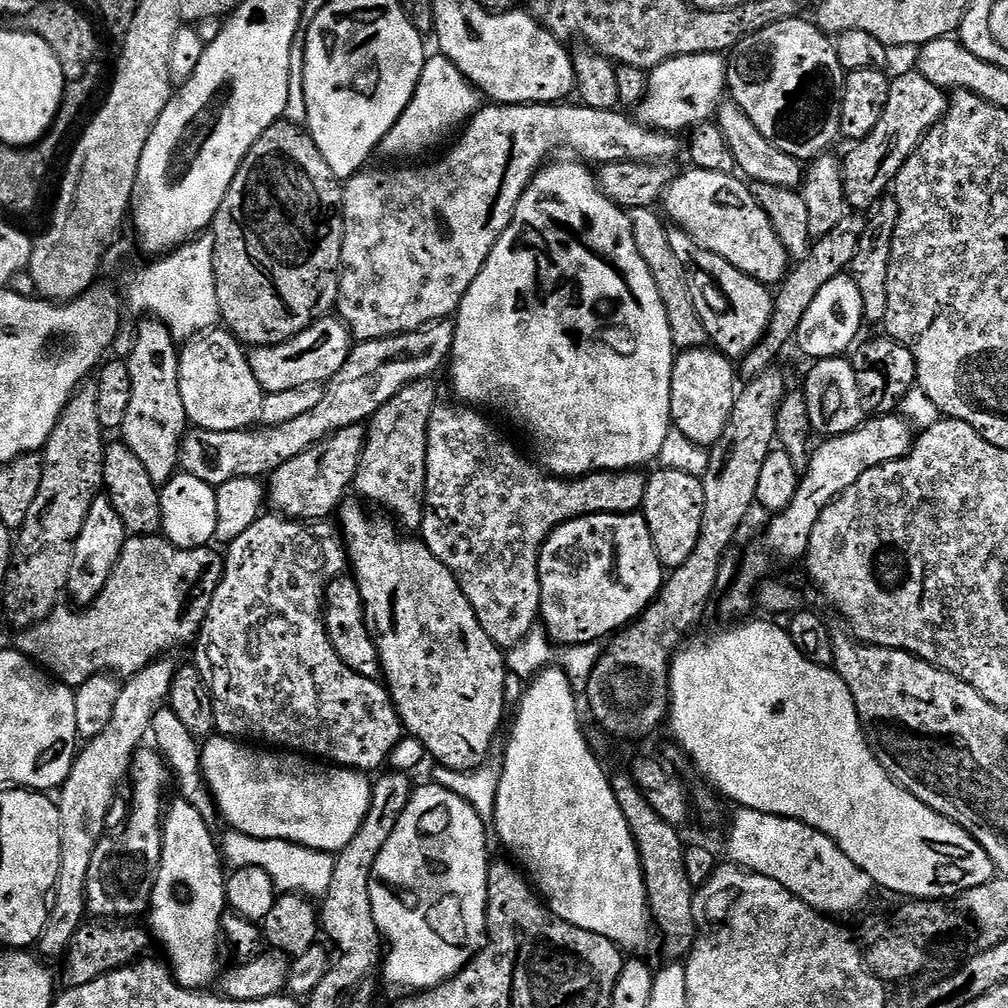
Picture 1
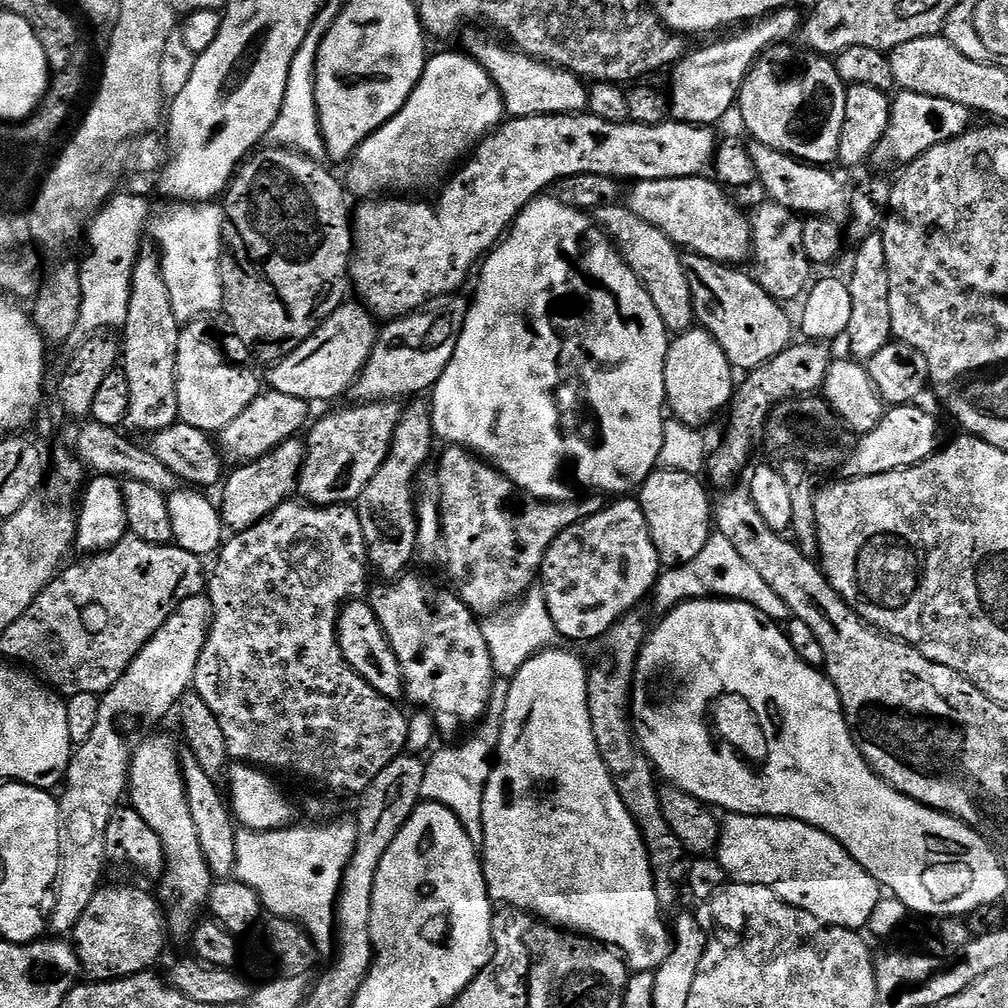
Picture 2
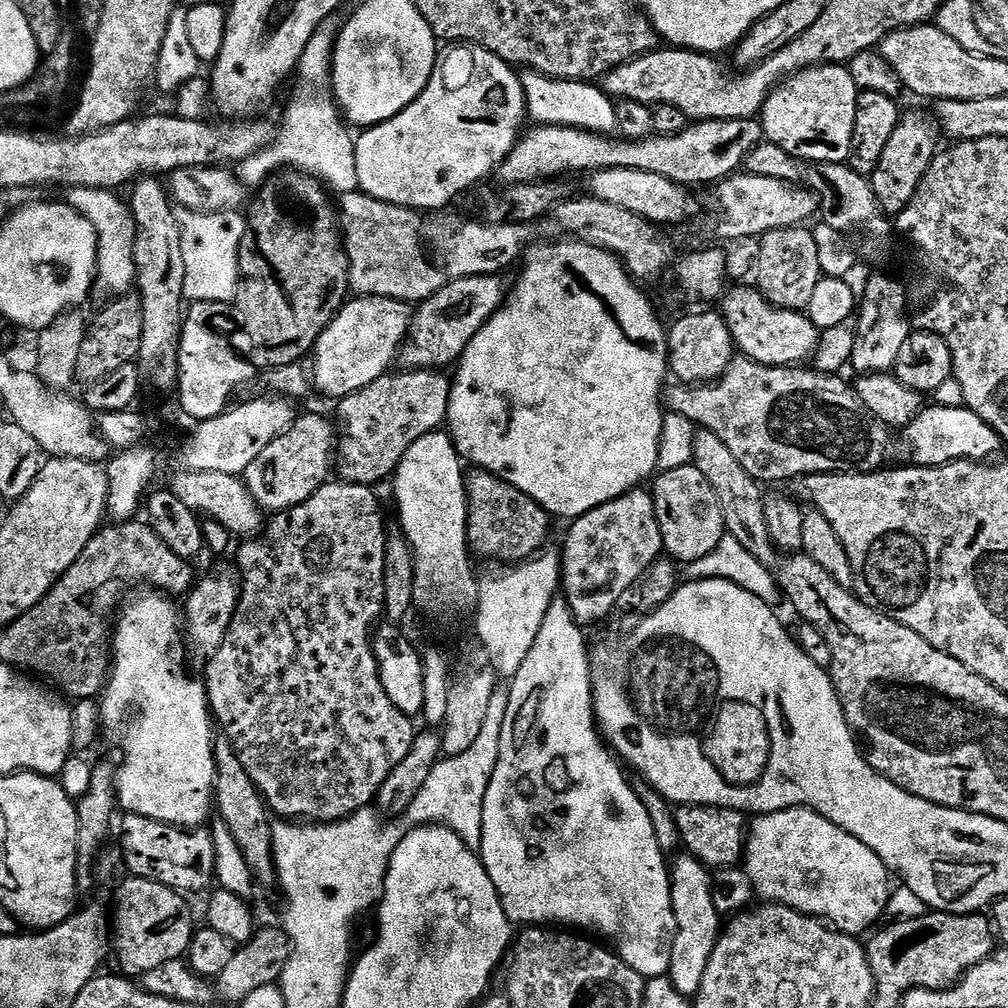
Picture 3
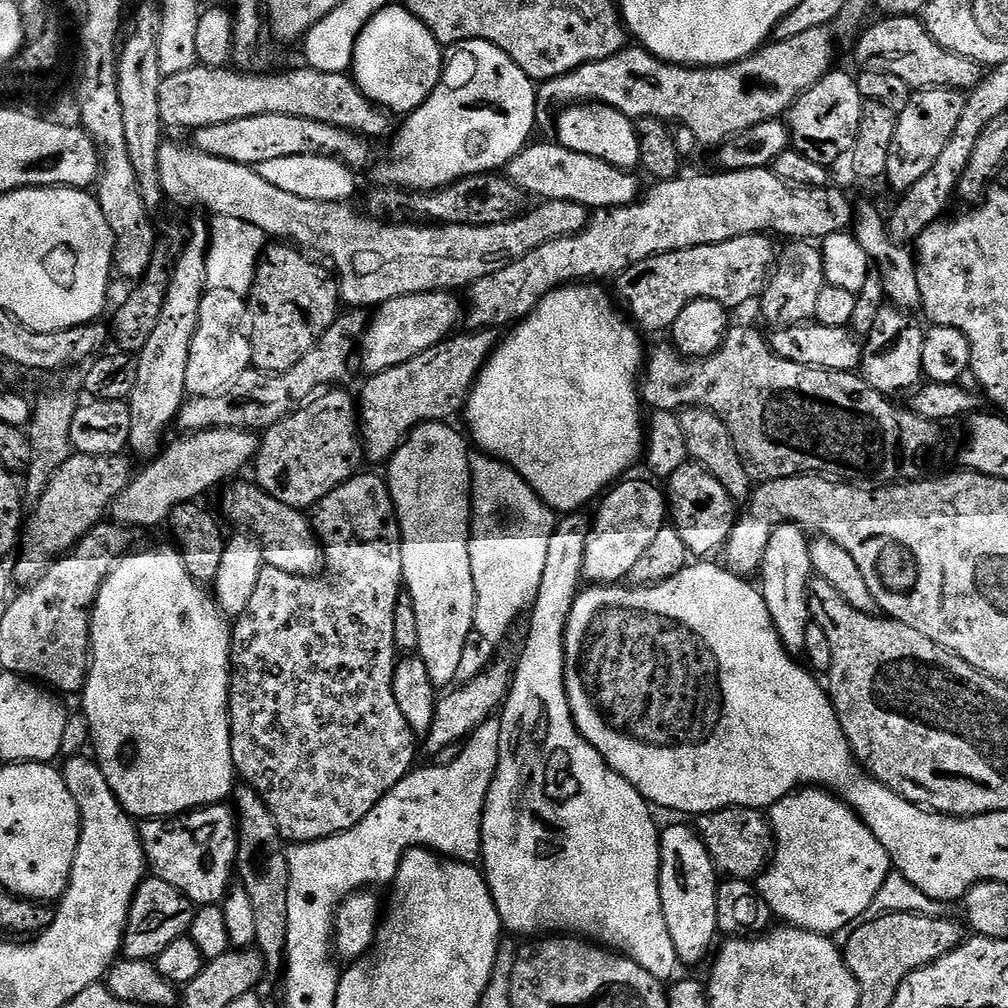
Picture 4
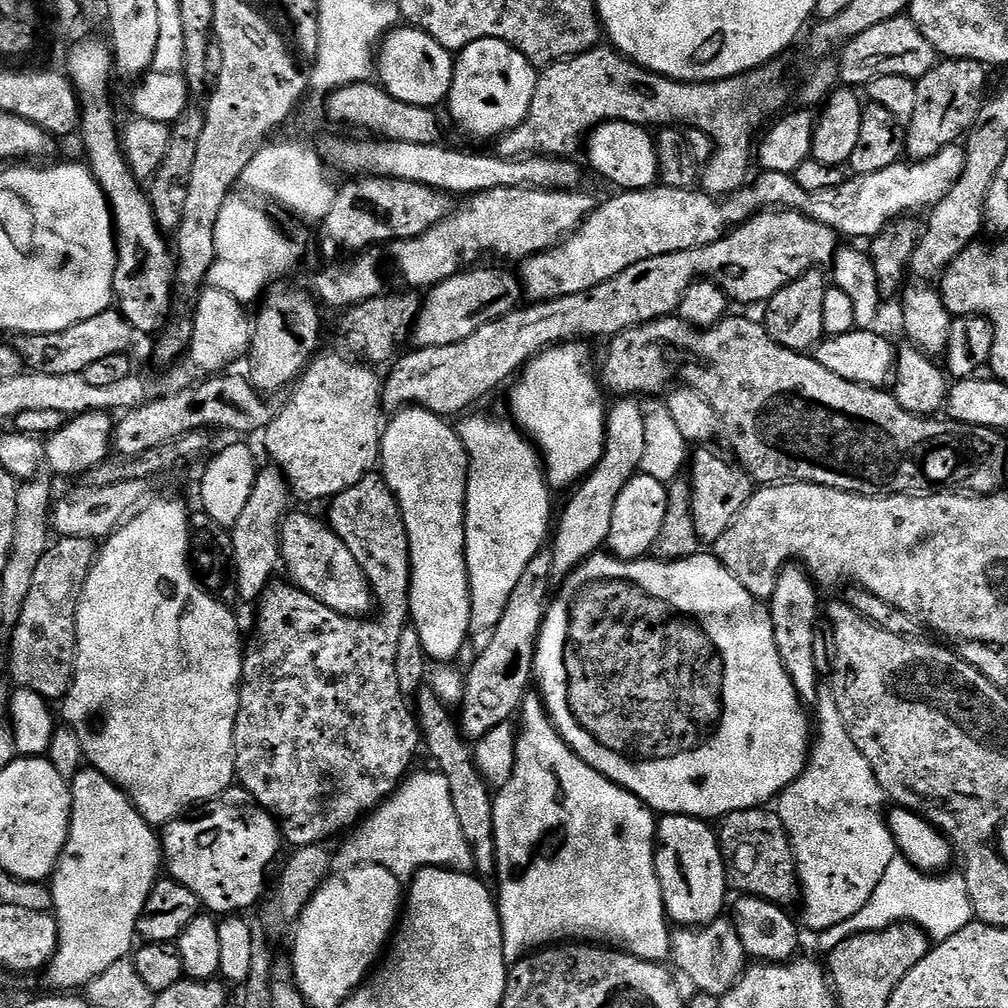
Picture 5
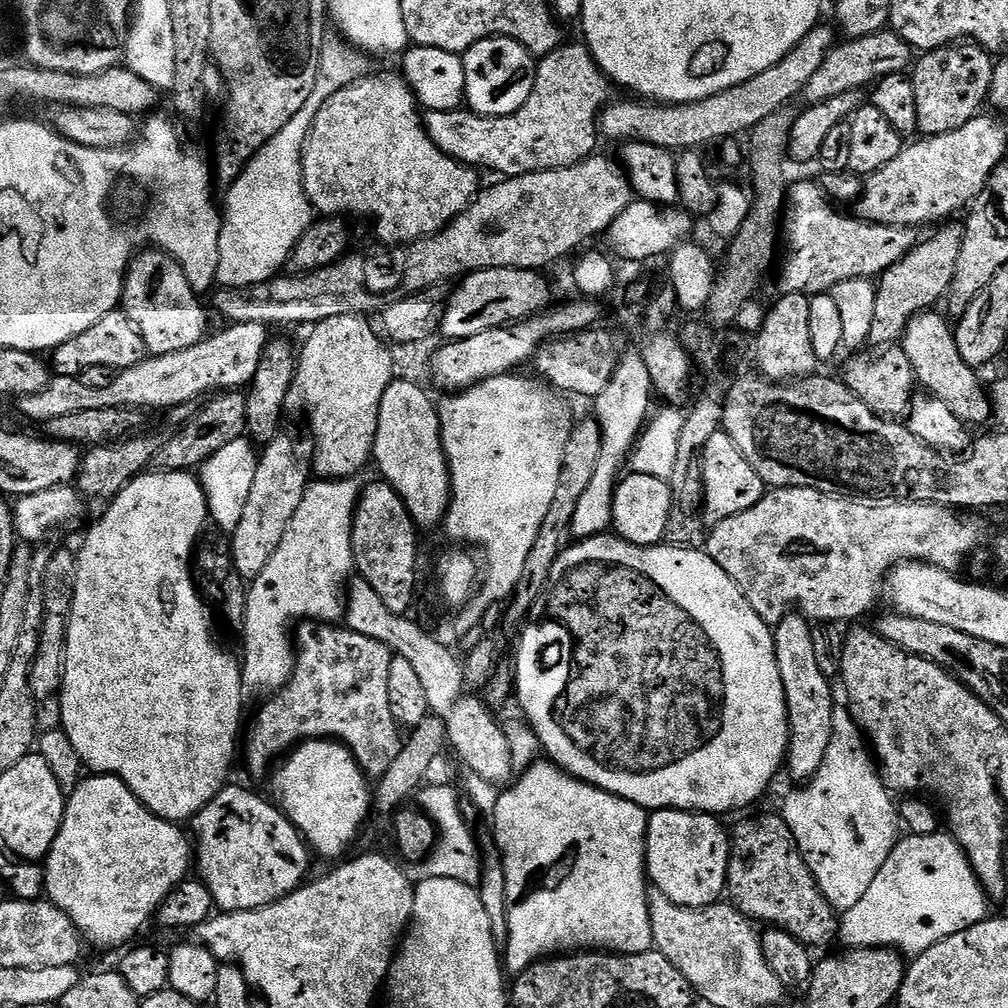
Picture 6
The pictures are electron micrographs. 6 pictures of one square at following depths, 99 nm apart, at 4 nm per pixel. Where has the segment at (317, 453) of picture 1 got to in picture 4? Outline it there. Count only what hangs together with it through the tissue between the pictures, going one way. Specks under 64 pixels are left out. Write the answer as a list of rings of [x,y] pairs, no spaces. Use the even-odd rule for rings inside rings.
[[[468,330],[465,336],[453,335],[435,348],[402,362],[390,370],[371,373],[358,395],[358,427],[364,455],[383,465],[391,460],[408,433],[420,424],[448,422],[455,412],[465,411],[468,395],[476,384],[476,377],[484,369],[498,344],[492,330]]]

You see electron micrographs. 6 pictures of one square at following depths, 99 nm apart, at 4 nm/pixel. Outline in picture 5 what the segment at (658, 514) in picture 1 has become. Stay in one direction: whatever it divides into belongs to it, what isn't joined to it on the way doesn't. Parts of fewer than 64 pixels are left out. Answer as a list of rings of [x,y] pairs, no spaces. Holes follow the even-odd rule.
[[[700,446],[690,456],[690,479],[692,481],[692,513],[694,530],[698,530],[701,541],[714,542],[726,534],[726,530],[738,518],[742,506],[752,497],[754,481],[739,463],[723,460],[713,449]]]

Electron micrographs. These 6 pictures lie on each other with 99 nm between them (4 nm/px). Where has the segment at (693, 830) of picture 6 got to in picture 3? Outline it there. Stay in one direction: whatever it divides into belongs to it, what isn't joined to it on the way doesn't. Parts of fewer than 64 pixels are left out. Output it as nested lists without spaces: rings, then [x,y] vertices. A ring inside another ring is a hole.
[[[677,855],[675,857],[677,860],[673,859],[670,864],[672,909],[677,930],[667,975],[683,996],[692,998],[702,986],[702,978],[706,978],[706,966],[710,966],[710,954],[714,954],[714,946],[720,941],[722,917],[718,914],[718,910],[714,910],[709,869],[704,867],[701,860],[695,860],[693,856],[680,855]]]

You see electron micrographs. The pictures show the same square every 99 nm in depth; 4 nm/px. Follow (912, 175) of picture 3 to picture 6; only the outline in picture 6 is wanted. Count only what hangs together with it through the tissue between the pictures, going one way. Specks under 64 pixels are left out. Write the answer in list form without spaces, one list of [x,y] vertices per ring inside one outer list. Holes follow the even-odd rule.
[[[953,42],[945,48],[923,53],[910,72],[914,94],[918,98],[919,135],[950,134],[981,115],[988,104],[990,82],[994,82],[995,69],[993,53],[975,42]]]

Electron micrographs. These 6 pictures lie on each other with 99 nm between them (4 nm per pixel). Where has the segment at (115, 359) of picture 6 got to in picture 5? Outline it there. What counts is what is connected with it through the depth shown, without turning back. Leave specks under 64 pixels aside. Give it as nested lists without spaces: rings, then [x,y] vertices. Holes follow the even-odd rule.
[[[109,310],[102,314],[94,314],[94,318],[86,318],[86,322],[78,322],[61,332],[30,332],[15,337],[14,347],[23,360],[23,367],[38,374],[82,374],[86,366],[99,362],[110,354],[125,354],[132,344],[134,329],[130,321],[118,310]]]

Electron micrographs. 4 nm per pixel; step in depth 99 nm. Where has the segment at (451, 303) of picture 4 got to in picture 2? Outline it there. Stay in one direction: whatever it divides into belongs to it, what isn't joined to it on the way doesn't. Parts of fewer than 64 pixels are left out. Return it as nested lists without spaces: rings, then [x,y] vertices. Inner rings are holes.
[[[345,302],[302,346],[271,365],[266,384],[271,391],[294,394],[307,400],[336,400],[347,393],[372,357],[378,337],[377,317],[363,303]]]

